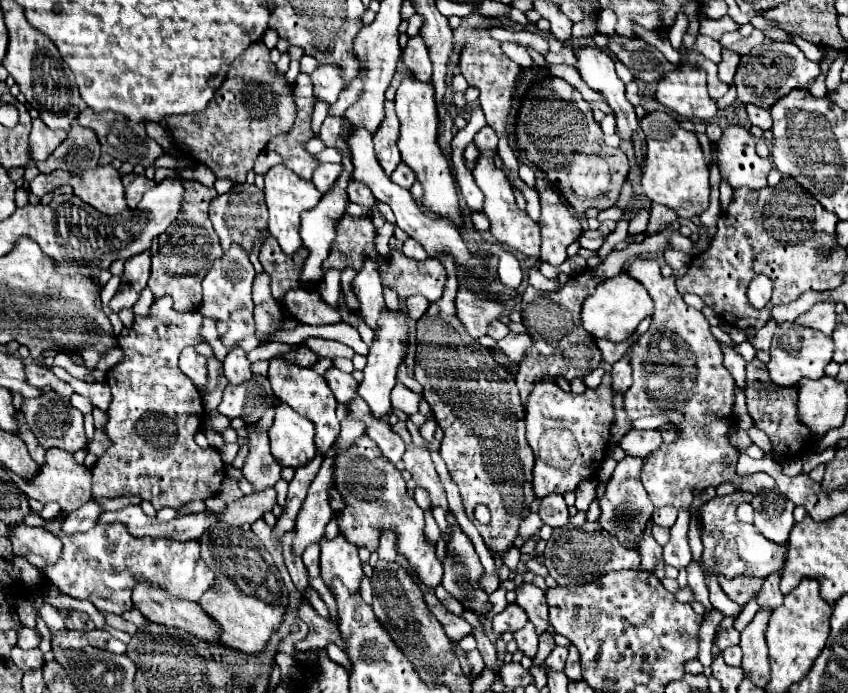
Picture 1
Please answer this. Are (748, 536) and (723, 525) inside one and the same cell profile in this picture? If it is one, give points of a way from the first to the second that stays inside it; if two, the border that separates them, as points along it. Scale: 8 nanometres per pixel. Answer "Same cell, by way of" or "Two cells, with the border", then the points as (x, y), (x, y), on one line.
Same cell, by way of (736, 530)

